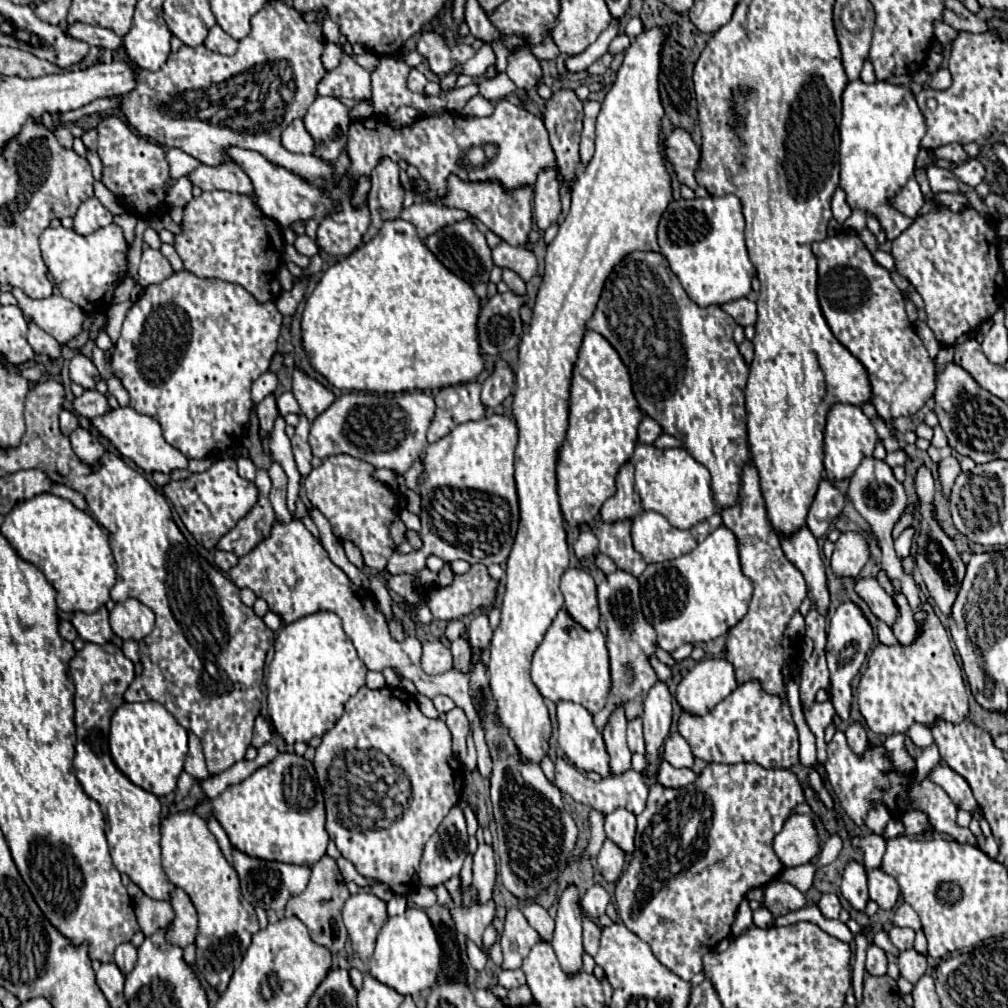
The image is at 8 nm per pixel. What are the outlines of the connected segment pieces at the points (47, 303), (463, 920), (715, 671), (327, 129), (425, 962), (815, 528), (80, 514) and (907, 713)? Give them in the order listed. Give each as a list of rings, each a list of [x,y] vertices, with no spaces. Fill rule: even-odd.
[[[17,287],[12,289],[12,293],[18,299],[18,307],[22,309],[24,317],[50,333],[58,343],[64,345],[80,333],[84,311],[70,299],[62,295],[50,295],[48,299],[32,299]]]
[[[444,885],[436,887],[434,891],[438,895],[438,903],[450,911],[452,919],[456,919],[454,921],[456,929],[480,947],[482,945],[482,933],[490,925],[490,921],[494,919],[494,901],[486,903],[484,907],[480,907],[480,903],[474,903],[472,907],[458,907],[452,903]]]
[[[724,657],[702,659],[676,685],[676,701],[690,715],[706,715],[736,687],[732,665]]]
[[[318,97],[304,115],[304,127],[314,139],[314,157],[336,163],[348,139],[348,109],[336,97]]]
[[[420,907],[406,909],[404,915],[390,917],[382,927],[374,955],[370,959],[370,975],[374,975],[384,985],[396,989],[400,995],[416,995],[424,989],[430,989],[436,983],[440,971],[440,943],[438,935]]]
[[[822,479],[814,503],[810,505],[808,521],[806,521],[812,535],[814,537],[826,535],[830,523],[842,513],[844,505],[846,505],[846,497],[828,479]]]
[[[40,493],[22,505],[16,505],[2,523],[2,535],[14,551],[28,563],[34,563],[48,583],[56,589],[56,603],[62,611],[94,613],[110,601],[110,589],[116,583],[116,563],[104,529],[70,501]]]
[[[924,603],[928,619],[910,647],[878,645],[868,657],[868,667],[856,687],[860,713],[876,735],[906,733],[912,723],[932,725],[936,719],[960,723],[968,717],[968,697],[962,669],[950,647],[950,639],[932,607]]]

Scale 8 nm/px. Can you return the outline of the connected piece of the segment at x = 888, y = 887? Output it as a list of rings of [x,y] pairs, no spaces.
[[[882,869],[868,871],[868,889],[870,889],[870,899],[876,901],[878,907],[882,907],[886,911],[894,907],[898,895],[900,895],[900,887],[898,887],[896,879],[886,875]]]

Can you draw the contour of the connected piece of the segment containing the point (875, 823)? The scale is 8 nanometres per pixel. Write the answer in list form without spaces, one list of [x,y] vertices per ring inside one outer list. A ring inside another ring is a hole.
[[[878,805],[878,807],[874,807],[874,809],[868,813],[868,817],[866,817],[866,827],[868,827],[872,833],[882,835],[884,829],[886,829],[886,825],[888,825],[888,821],[890,821],[890,813],[886,811],[886,807]]]

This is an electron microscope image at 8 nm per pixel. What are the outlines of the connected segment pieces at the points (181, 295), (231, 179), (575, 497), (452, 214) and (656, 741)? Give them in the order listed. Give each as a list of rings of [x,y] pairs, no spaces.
[[[190,271],[170,275],[158,285],[148,285],[124,319],[116,351],[110,357],[112,373],[122,381],[130,395],[130,407],[156,419],[164,439],[182,451],[186,459],[202,459],[224,453],[242,443],[244,427],[250,417],[252,383],[268,371],[276,353],[282,315],[274,303],[256,303],[240,285],[222,279],[196,277]]]
[[[226,161],[222,165],[210,167],[210,165],[200,165],[198,169],[188,173],[188,179],[192,185],[198,185],[202,191],[236,191],[236,193],[248,193],[254,195],[252,183],[236,163]]]
[[[586,331],[570,383],[570,415],[566,439],[558,449],[556,477],[560,511],[568,525],[592,521],[602,503],[616,493],[616,473],[632,457],[642,411],[636,407],[628,371],[614,347],[594,331]]]
[[[422,201],[422,203],[414,203],[412,207],[404,209],[400,213],[400,217],[404,221],[410,221],[416,229],[418,229],[418,237],[426,239],[428,235],[436,233],[438,229],[452,225],[456,221],[464,221],[464,219],[472,219],[476,223],[476,227],[486,233],[488,229],[484,227],[484,223],[480,223],[478,219],[474,219],[468,211],[456,209],[456,207],[446,207],[446,205],[438,205],[438,203],[430,203],[430,201]]]
[[[656,683],[648,699],[644,701],[644,741],[646,741],[646,775],[650,779],[656,779],[662,757],[660,757],[660,747],[670,731],[672,723],[672,695],[664,683]]]

